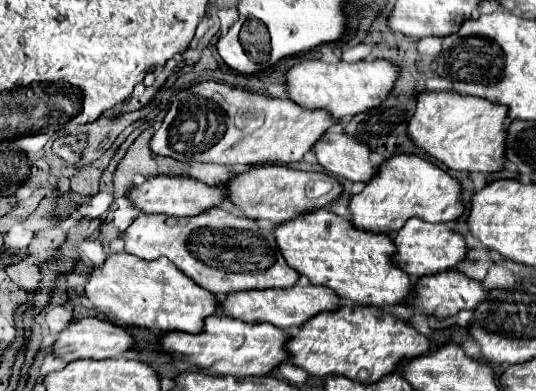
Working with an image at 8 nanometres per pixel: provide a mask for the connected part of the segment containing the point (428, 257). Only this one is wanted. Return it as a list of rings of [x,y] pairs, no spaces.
[[[413,217],[405,223],[403,231],[399,231],[395,235],[395,245],[397,245],[395,263],[403,271],[409,271],[411,279],[419,279],[421,275],[435,275],[441,271],[455,269],[457,263],[461,263],[467,257],[467,241],[461,233],[453,231],[449,225],[443,225],[443,223],[431,225],[419,217]]]

